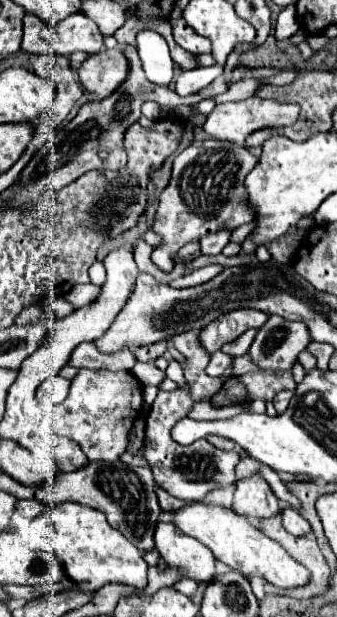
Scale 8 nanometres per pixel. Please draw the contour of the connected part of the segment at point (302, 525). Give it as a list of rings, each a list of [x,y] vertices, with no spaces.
[[[284,508],[282,512],[282,520],[284,520],[284,528],[290,532],[290,534],[296,534],[296,536],[308,536],[312,534],[312,526],[306,518],[302,518],[294,508]]]

